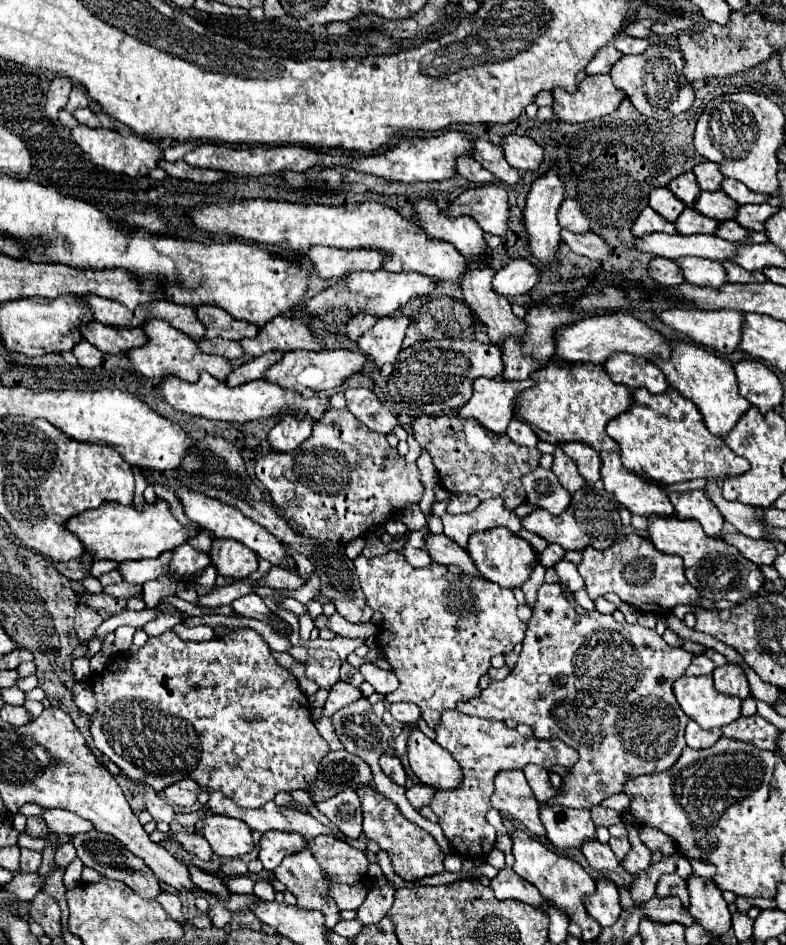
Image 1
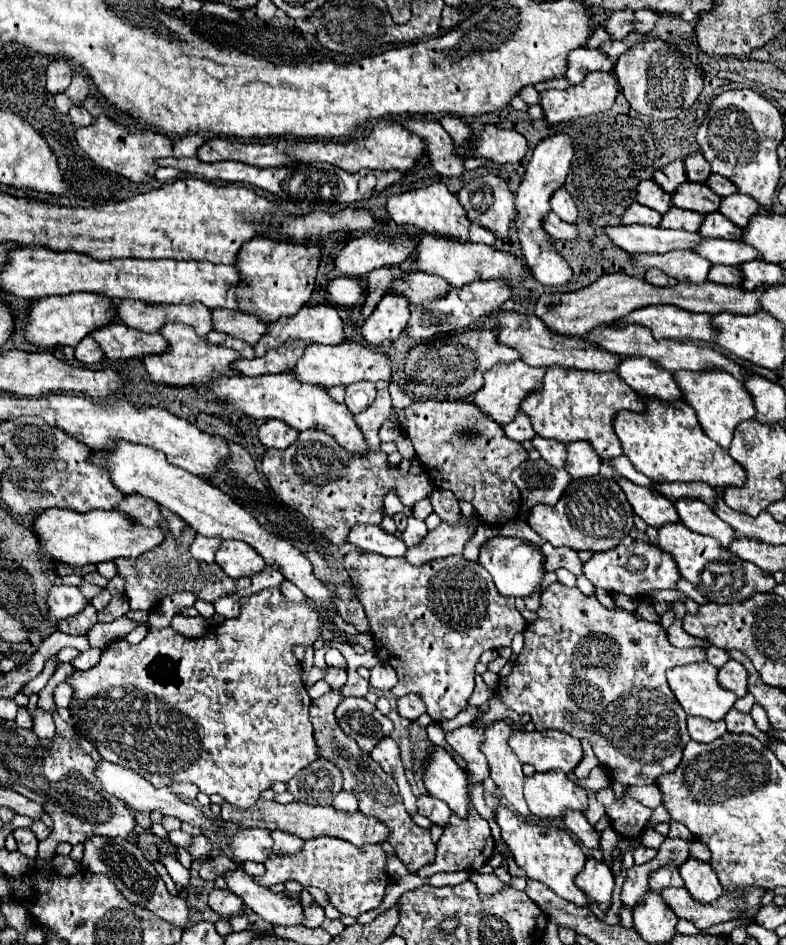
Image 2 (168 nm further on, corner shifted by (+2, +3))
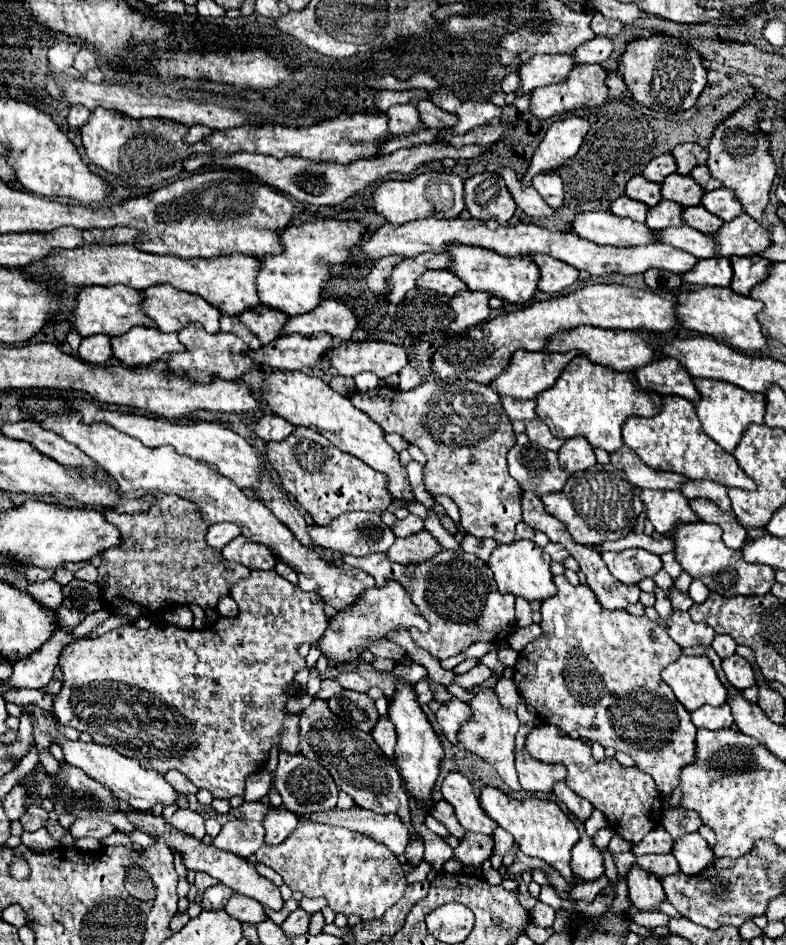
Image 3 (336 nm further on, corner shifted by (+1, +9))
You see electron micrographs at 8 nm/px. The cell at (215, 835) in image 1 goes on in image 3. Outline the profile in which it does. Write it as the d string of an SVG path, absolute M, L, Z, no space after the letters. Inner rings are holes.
M27 704L27 706L21 706L23 714L29 714L31 716L31 724L35 728L39 728L41 732L49 734L53 738L53 744L61 746L63 750L63 756L65 756L65 762L83 770L89 778L97 780L99 784L103 784L105 788L109 788L113 792L113 796L117 796L119 800L125 800L129 806L133 806L135 810L149 810L153 808L157 802L161 804L175 804L175 798L177 798L177 792L173 790L173 786L167 784L167 780L163 778L163 774L157 774L155 770L145 770L137 764L137 760L133 758L125 758L121 756L119 752L115 752L113 748L109 746L103 746L103 744L95 744L95 742L83 742L83 740L69 740L67 736L59 734L57 730L57 722L55 722L55 716L53 712L49 710L41 710L39 706L35 704Z

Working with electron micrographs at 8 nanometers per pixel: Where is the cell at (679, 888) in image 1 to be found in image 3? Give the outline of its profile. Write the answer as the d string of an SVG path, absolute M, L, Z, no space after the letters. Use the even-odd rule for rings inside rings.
M669 852L669 854L637 856L637 864L639 864L643 870L647 870L647 872L659 876L659 878L665 878L665 876L669 876L669 874L679 872L679 864L677 864L677 860L675 860L675 856L673 856L671 852Z

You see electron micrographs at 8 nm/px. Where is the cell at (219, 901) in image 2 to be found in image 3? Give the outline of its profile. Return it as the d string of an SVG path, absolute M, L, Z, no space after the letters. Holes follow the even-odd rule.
M233 894L233 898L227 902L225 910L239 922L247 922L247 924L259 924L259 922L267 920L267 914L261 908L261 904L257 904L257 900L241 896L241 894Z

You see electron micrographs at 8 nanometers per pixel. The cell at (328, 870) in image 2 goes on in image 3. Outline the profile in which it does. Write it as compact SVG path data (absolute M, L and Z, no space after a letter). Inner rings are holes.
M299 822L295 832L289 834L289 838L285 838L281 844L277 844L277 846L263 844L255 852L255 860L273 868L277 874L281 874L285 884L293 892L299 890L307 898L325 898L327 906L335 914L345 914L345 916L357 914L361 920L381 918L385 914L385 910L389 910L393 904L397 904L397 900L401 900L401 896L407 888L405 872L403 872L397 856L393 852L389 852L389 848L385 848L381 842L375 842L373 838L369 838L365 834L357 834L353 830L339 828L339 826L313 824L313 822L301 824Z

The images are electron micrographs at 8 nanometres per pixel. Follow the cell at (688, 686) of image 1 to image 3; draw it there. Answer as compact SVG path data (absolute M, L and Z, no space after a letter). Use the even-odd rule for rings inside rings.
M681 656L679 660L675 660L673 664L669 664L663 672L661 672L663 682L673 690L675 698L685 706L685 710L693 712L705 704L709 706L721 706L727 702L727 690L723 686L723 682L719 680L711 660L707 656Z

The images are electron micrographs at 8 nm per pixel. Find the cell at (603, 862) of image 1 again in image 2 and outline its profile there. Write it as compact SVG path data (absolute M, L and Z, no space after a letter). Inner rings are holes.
M568 810L564 814L564 824L566 828L590 850L600 850L600 834L590 826L590 822L586 820L584 814L580 812L572 812Z

